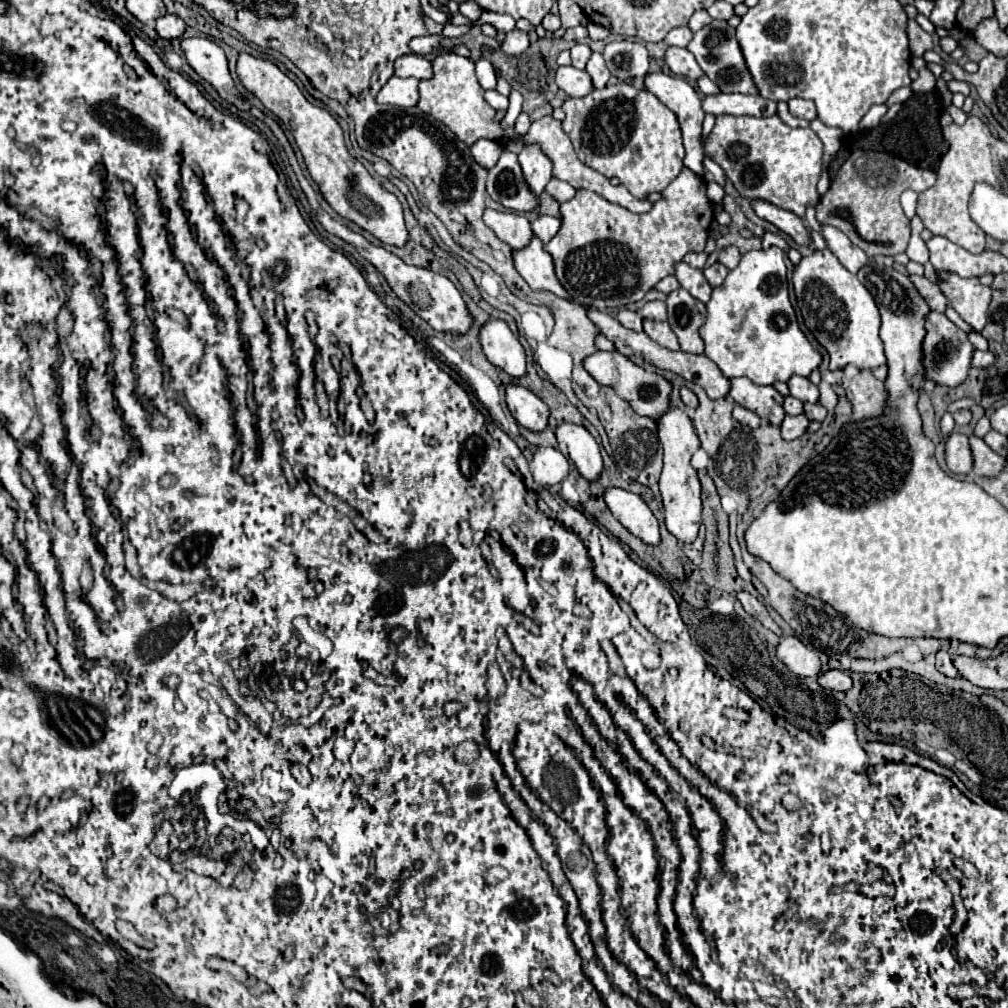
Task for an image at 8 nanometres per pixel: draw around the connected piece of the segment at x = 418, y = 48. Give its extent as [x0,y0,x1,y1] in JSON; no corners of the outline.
[410,36,442,56]

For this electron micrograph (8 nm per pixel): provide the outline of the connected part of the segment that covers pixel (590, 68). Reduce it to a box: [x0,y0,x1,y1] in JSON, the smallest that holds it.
[586,52,610,88]

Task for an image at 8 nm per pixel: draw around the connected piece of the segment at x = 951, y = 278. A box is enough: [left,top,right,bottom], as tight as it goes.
[936,272,992,332]

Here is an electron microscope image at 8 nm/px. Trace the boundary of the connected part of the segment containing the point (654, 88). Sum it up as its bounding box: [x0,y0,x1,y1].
[646,72,704,176]

